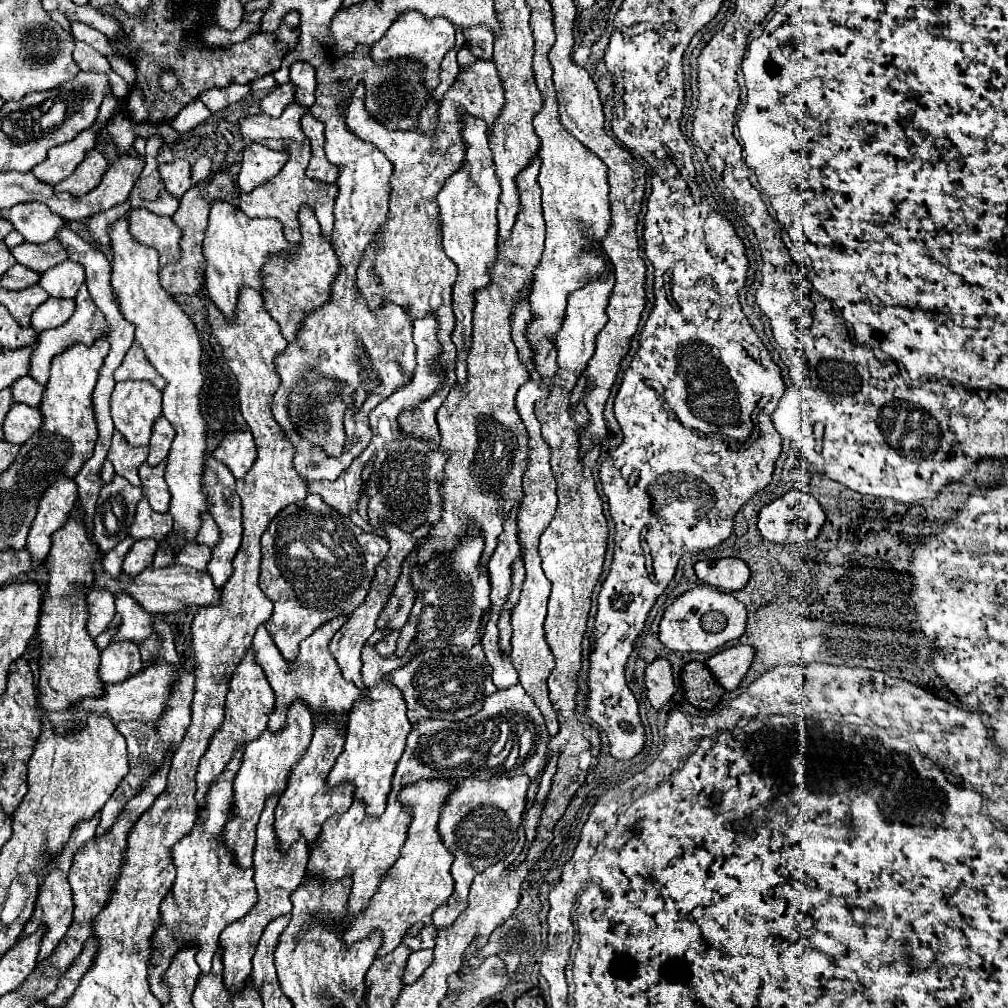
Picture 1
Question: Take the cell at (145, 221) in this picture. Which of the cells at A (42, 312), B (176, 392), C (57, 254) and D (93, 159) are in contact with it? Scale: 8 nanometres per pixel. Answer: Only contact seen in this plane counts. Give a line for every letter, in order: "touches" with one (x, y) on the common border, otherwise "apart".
A: apart
B: touches (142, 242)
C: apart
D: apart

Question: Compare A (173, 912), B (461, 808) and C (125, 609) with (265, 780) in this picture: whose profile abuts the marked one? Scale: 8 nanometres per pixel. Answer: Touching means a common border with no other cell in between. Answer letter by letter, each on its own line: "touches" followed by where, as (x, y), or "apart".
A: touches (231, 816)
B: apart
C: apart

